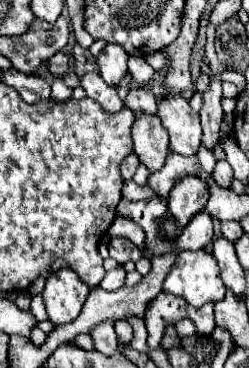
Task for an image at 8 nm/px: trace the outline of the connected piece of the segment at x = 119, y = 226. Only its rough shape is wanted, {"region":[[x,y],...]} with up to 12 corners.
{"region":[[115,217],[111,237],[127,237],[139,249],[147,249],[141,225]]}

